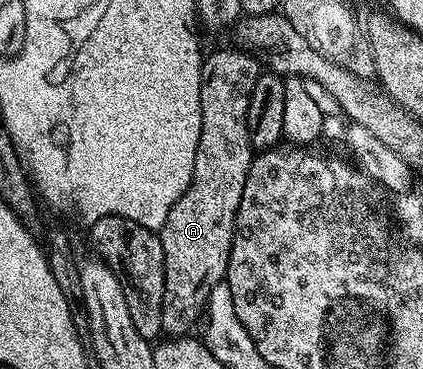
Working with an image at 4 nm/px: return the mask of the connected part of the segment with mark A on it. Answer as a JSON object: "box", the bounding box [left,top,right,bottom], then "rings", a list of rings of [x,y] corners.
{"box":[160,49,260,339],"rings":[[[222,49],[205,58],[200,91],[202,131],[194,178],[160,230],[166,268],[162,333],[174,339],[189,334],[190,328],[203,320],[210,292],[223,284],[234,242],[234,220],[244,195],[250,162],[256,156],[250,143],[248,109],[260,68],[253,52],[238,49]]]}

